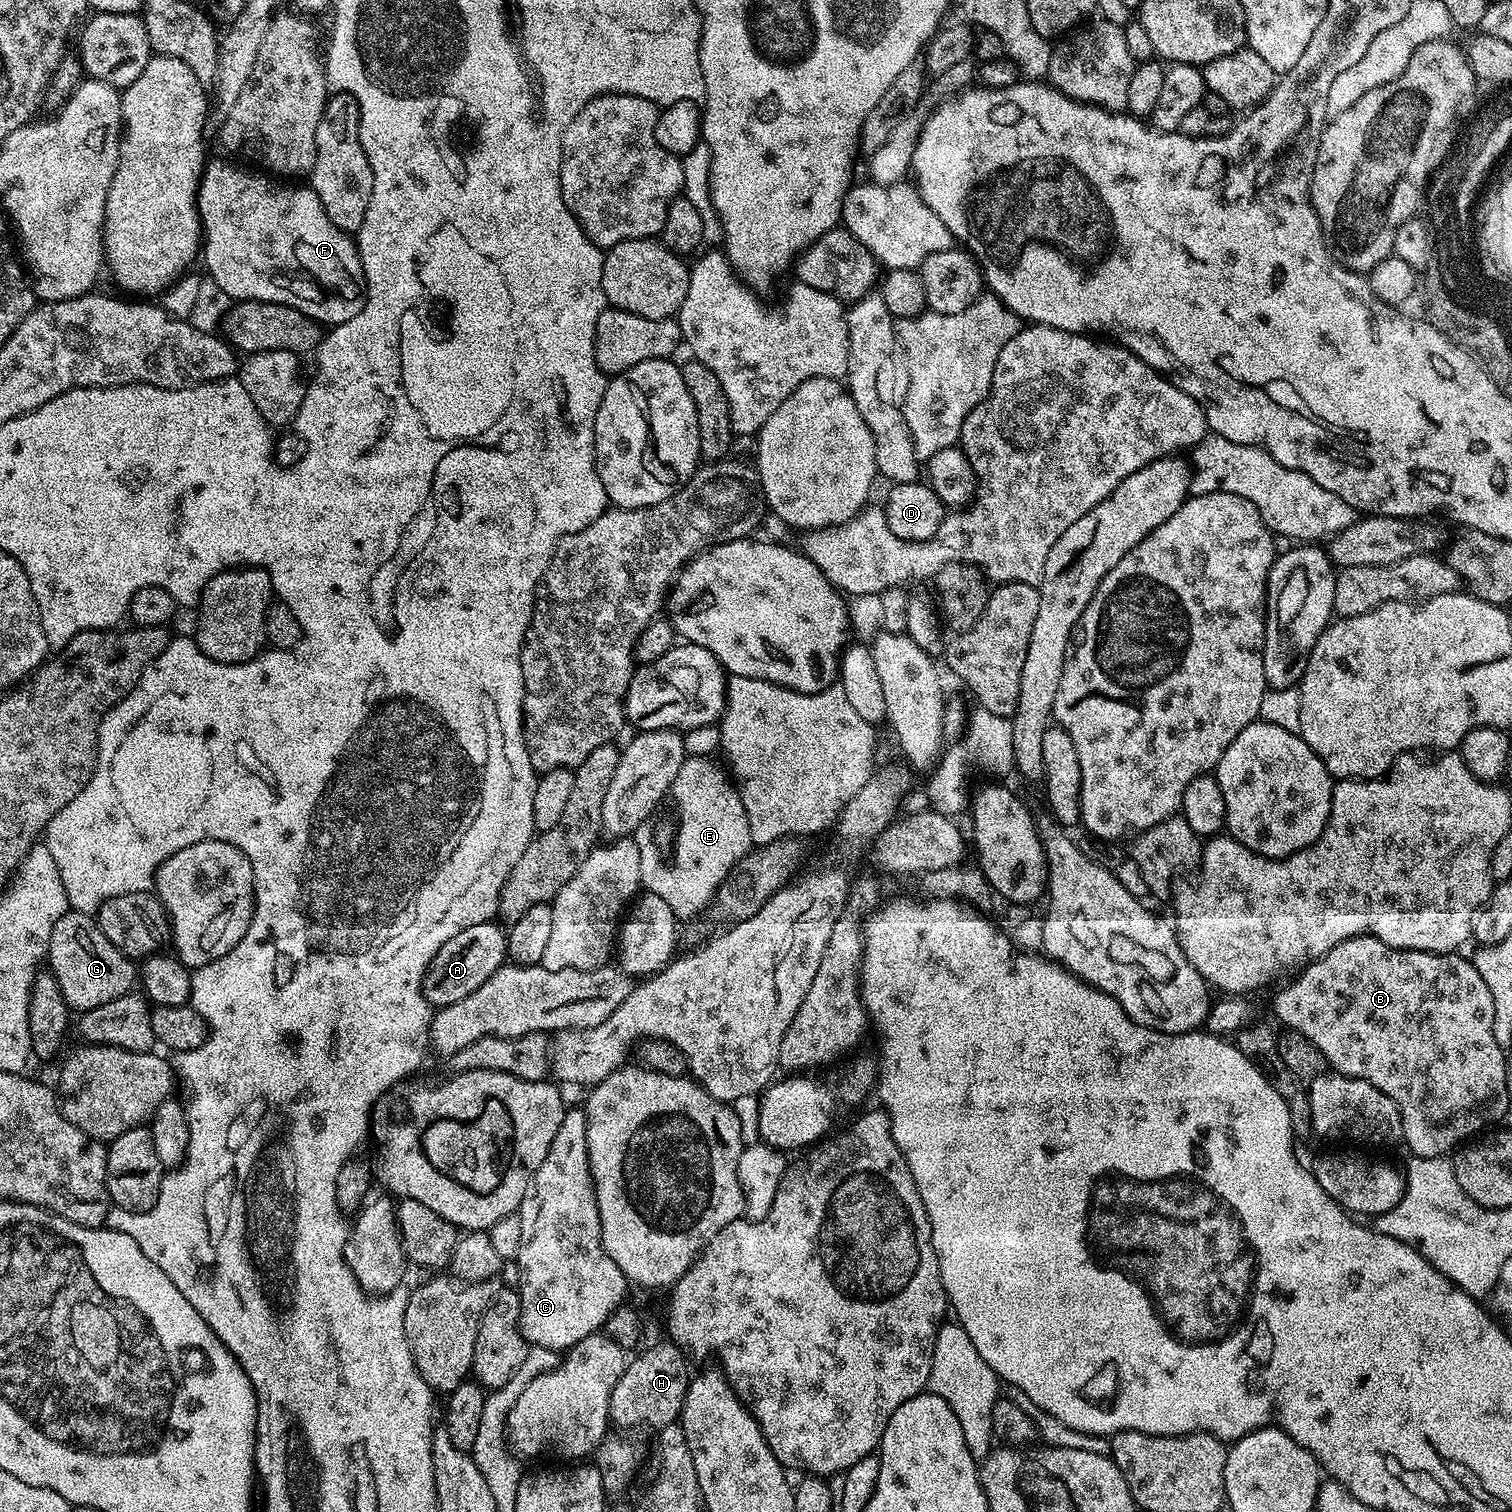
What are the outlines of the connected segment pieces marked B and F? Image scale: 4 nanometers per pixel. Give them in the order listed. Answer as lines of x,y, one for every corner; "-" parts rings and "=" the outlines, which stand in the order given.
1355,936
1342,941
1334,946
1334,950
1309,964
1289,983
1293,984
1285,992
1276,996
1276,1016
1284,1023
1285,1029
1306,1034
1306,1038
1310,1038
1310,1042
1314,1042
1314,1046
1322,1050
1329,1065
1339,1075
1370,1082
1370,1086
1378,1086
1382,1094
1394,1098
1402,1114
1403,1143
1408,1144
1412,1156
1447,1157
1457,1146
1483,1133
1489,1127
1488,1120
1500,1120
1508,1112
1508,1064
1504,1061
1505,1049
1494,1038
1494,998
1490,998
1490,990
1486,982
1482,982
1482,974
1478,974
1475,963
1469,957
1467,960
1460,955
1464,954
1405,952
1402,948
1386,946
1376,936
=
209,159
204,165
196,207
200,210
202,260
204,256
207,275
236,302
261,300
285,304
302,310
302,314
319,320
324,326
335,326
354,318
364,305
366,285
364,267
353,237
326,218
326,210
311,187
291,188
288,185
291,183
256,172
247,172
224,160

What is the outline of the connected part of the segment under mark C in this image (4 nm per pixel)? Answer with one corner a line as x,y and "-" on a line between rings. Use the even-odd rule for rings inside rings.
550,1151
546,1158
542,1158
542,1166
538,1166
536,1179
533,1180
530,1195
520,1203
518,1215
522,1222
522,1246
518,1246
518,1254
514,1261
515,1267
520,1267
520,1332
524,1335
529,1345
538,1348
548,1348
551,1352
563,1353
565,1350
573,1348
582,1338
599,1333
603,1329
606,1318
615,1308
621,1307
625,1303
624,1295
628,1292
630,1281
618,1270
614,1258
606,1254
606,1250
600,1241
600,1215
598,1214
598,1202
596,1201
596,1190
592,1187
592,1172
587,1163
575,1164
572,1160
556,1160
557,1153

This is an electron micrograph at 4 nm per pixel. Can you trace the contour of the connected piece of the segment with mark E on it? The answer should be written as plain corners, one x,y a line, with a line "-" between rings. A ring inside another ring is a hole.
687,755
678,768
670,789
678,802
678,844
672,864
660,861
660,852
652,840
649,827
642,827
633,835
642,858
640,883
658,894
670,906
677,921
684,922
703,907
711,905
720,883
727,878
737,860
750,852
753,843
746,810
737,793
735,783
727,771
704,756

